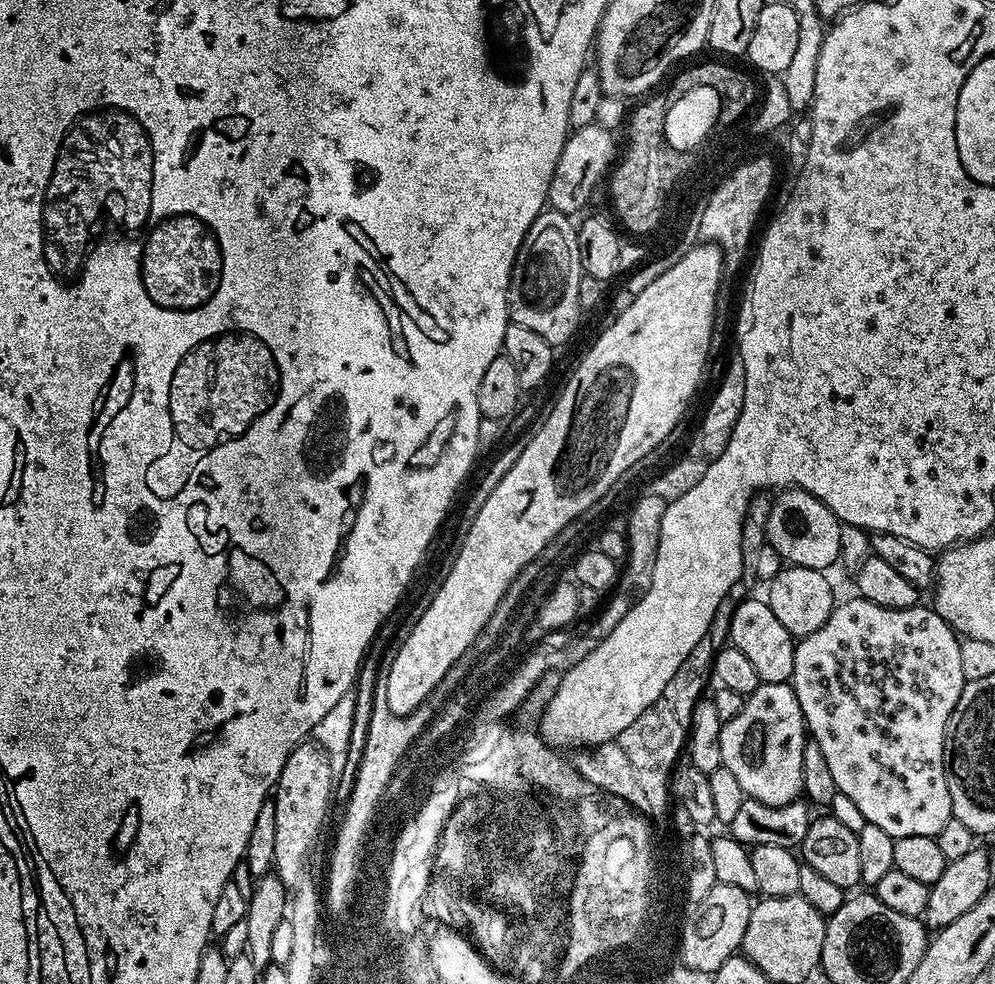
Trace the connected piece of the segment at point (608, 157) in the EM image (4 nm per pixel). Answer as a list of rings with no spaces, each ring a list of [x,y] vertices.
[[[595,123],[590,126],[582,126],[575,129],[569,135],[568,140],[562,146],[562,154],[558,158],[558,166],[554,166],[554,178],[550,178],[550,190],[548,191],[548,204],[551,211],[573,214],[583,213],[596,183],[605,176],[613,167],[617,159],[616,140],[611,131]]]

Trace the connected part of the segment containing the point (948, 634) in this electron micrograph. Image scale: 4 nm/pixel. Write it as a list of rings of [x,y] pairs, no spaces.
[[[853,598],[837,603],[832,609],[830,618],[814,634],[803,637],[794,650],[794,670],[792,671],[792,689],[798,694],[798,706],[802,706],[802,714],[806,725],[807,735],[822,750],[826,763],[830,766],[830,775],[834,777],[837,792],[846,794],[858,810],[862,810],[865,821],[890,834],[898,836],[936,836],[942,826],[950,824],[953,819],[950,790],[946,786],[944,773],[944,735],[950,714],[954,714],[954,706],[962,694],[966,683],[964,676],[964,656],[960,653],[961,641],[951,626],[941,618],[935,607],[917,606],[914,608],[887,608],[878,606],[869,600]]]

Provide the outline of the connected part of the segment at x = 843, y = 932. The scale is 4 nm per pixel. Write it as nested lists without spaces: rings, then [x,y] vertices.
[[[875,893],[851,895],[836,913],[827,917],[820,968],[914,968],[930,939],[924,930],[925,925],[917,917],[903,916],[898,914],[898,910],[890,910],[890,906],[886,906]]]

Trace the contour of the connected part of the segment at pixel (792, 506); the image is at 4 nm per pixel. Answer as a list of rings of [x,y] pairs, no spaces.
[[[786,488],[768,508],[768,544],[781,561],[797,568],[828,570],[840,560],[839,530],[841,521],[818,499],[801,488]]]

